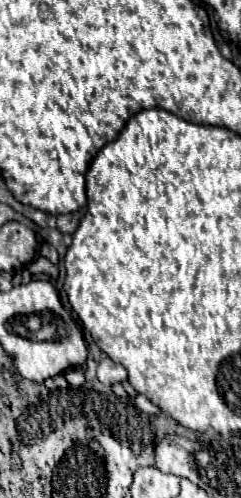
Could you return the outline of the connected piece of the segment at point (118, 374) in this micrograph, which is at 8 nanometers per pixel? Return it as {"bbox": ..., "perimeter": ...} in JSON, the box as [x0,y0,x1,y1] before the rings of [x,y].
{"bbox":[97,355,127,385],"perimeter":[[[107,355],[101,357],[99,369],[97,369],[97,377],[103,385],[115,385],[115,383],[123,383],[127,379],[127,371],[123,365],[111,361]]]}

